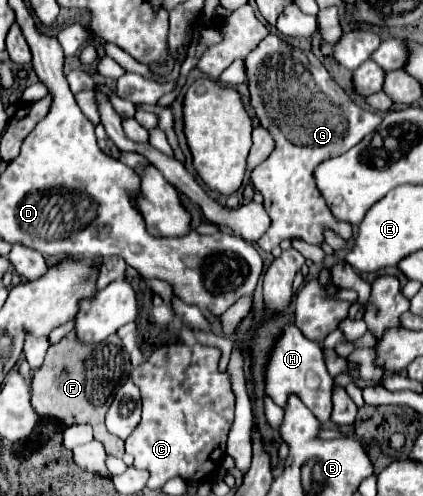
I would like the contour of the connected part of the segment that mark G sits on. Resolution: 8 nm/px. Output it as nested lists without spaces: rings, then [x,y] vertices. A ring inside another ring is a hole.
[[[270,33],[264,41],[260,41],[258,49],[254,49],[254,53],[248,53],[244,57],[244,69],[246,69],[248,91],[250,91],[250,107],[256,115],[256,119],[260,121],[260,125],[274,137],[274,143],[276,143],[274,153],[270,153],[270,157],[262,165],[252,169],[252,173],[250,173],[254,187],[264,197],[266,213],[272,219],[270,229],[258,239],[258,247],[262,251],[270,253],[274,247],[280,245],[282,239],[290,239],[290,237],[302,237],[306,243],[320,245],[324,241],[322,227],[330,227],[342,239],[350,239],[352,237],[352,225],[334,221],[330,209],[326,207],[322,195],[318,193],[318,189],[314,185],[312,171],[314,171],[314,165],[318,165],[320,161],[324,161],[328,157],[336,157],[336,155],[344,153],[346,149],[350,149],[352,145],[360,143],[372,129],[376,129],[382,123],[382,117],[378,113],[360,109],[338,87],[338,83],[328,75],[326,67],[318,61],[318,57],[314,53],[300,51],[298,47],[286,43],[278,35]]]

